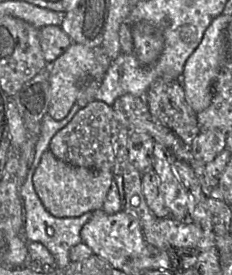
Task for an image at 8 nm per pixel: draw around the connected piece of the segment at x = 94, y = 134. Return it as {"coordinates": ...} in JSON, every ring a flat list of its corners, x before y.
{"coordinates":[[94,100,80,108,72,120,52,137,49,151,59,160,73,166,112,171,117,151,119,125,112,106]]}

